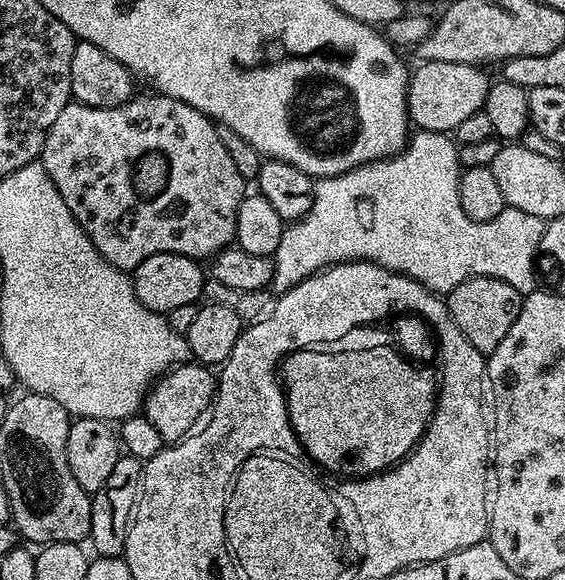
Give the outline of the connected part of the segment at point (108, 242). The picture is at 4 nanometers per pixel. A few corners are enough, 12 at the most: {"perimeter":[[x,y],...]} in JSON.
{"perimeter":[[177,98],[68,102],[41,163],[113,266],[203,262],[245,181]]}

